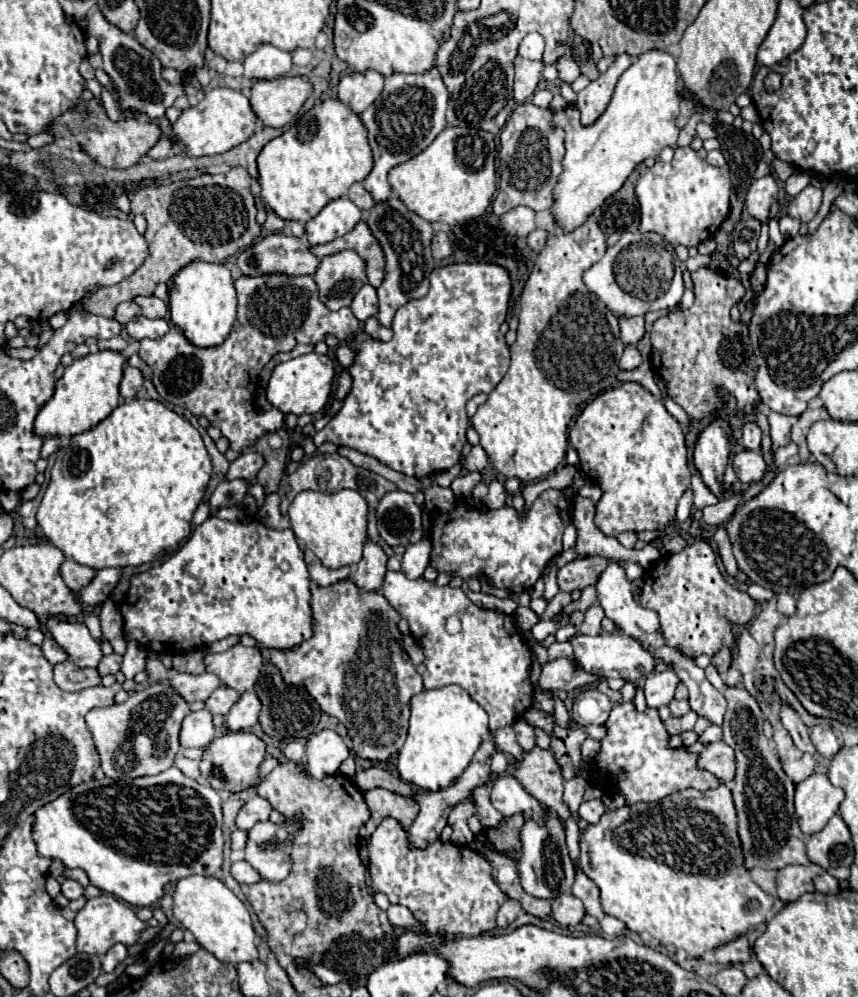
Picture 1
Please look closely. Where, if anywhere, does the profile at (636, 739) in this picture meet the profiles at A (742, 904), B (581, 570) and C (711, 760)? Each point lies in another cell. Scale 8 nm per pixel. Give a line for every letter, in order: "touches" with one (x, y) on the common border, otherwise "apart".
A: touches (672, 793)
B: apart
C: touches (706, 770)

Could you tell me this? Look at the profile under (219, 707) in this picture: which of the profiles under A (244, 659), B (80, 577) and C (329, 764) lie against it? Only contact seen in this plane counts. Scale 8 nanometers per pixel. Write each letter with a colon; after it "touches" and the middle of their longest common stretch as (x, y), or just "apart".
A: touches (231, 687)
B: apart
C: apart

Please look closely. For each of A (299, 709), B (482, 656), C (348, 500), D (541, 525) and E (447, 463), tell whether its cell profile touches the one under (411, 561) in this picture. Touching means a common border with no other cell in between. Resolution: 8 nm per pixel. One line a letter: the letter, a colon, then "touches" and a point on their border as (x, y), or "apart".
A: apart
B: touches (408, 577)
C: apart
D: touches (431, 551)
E: apart

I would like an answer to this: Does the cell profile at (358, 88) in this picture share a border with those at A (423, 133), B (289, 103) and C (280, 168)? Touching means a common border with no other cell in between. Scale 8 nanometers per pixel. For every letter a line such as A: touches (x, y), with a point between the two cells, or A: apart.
A: touches (376, 98)
B: apart
C: touches (347, 105)

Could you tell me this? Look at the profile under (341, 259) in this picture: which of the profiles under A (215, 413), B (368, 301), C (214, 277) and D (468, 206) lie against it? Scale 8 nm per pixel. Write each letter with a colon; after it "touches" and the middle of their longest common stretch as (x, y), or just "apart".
A: touches (322, 300)
B: touches (356, 293)
C: apart
D: apart

